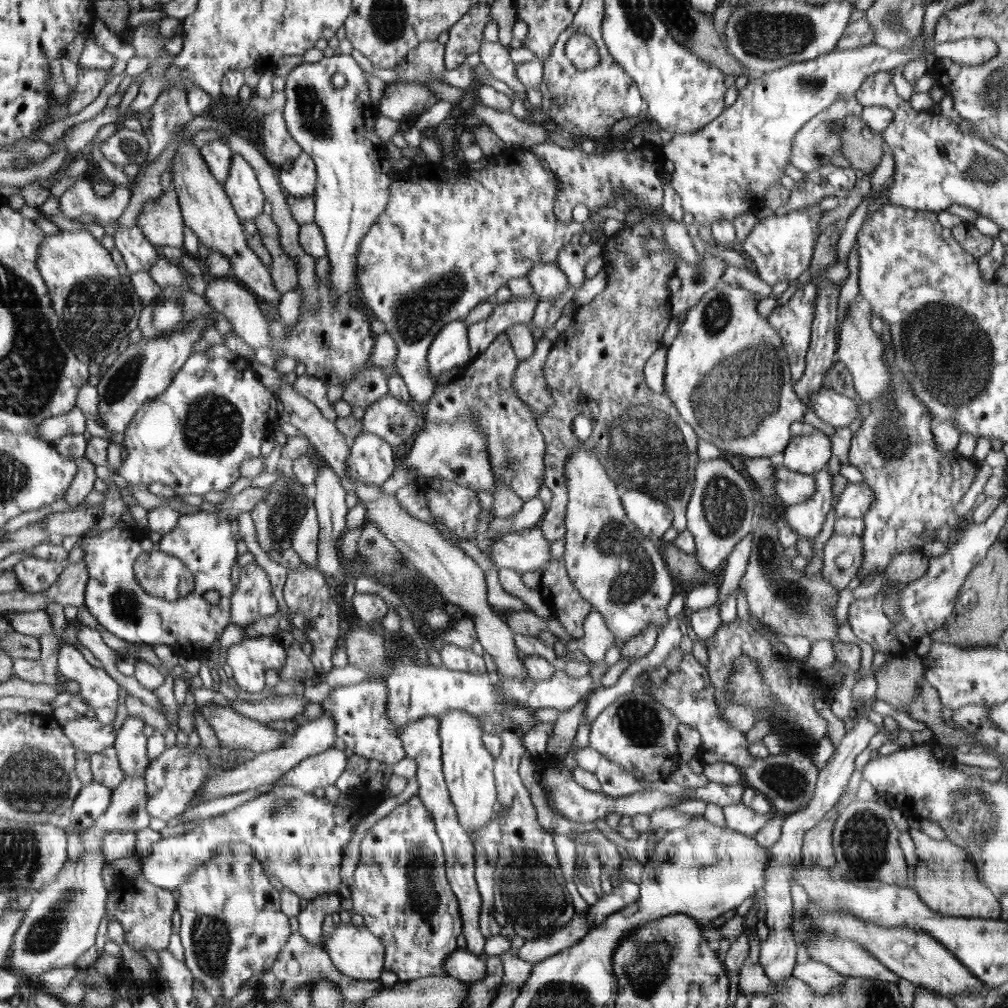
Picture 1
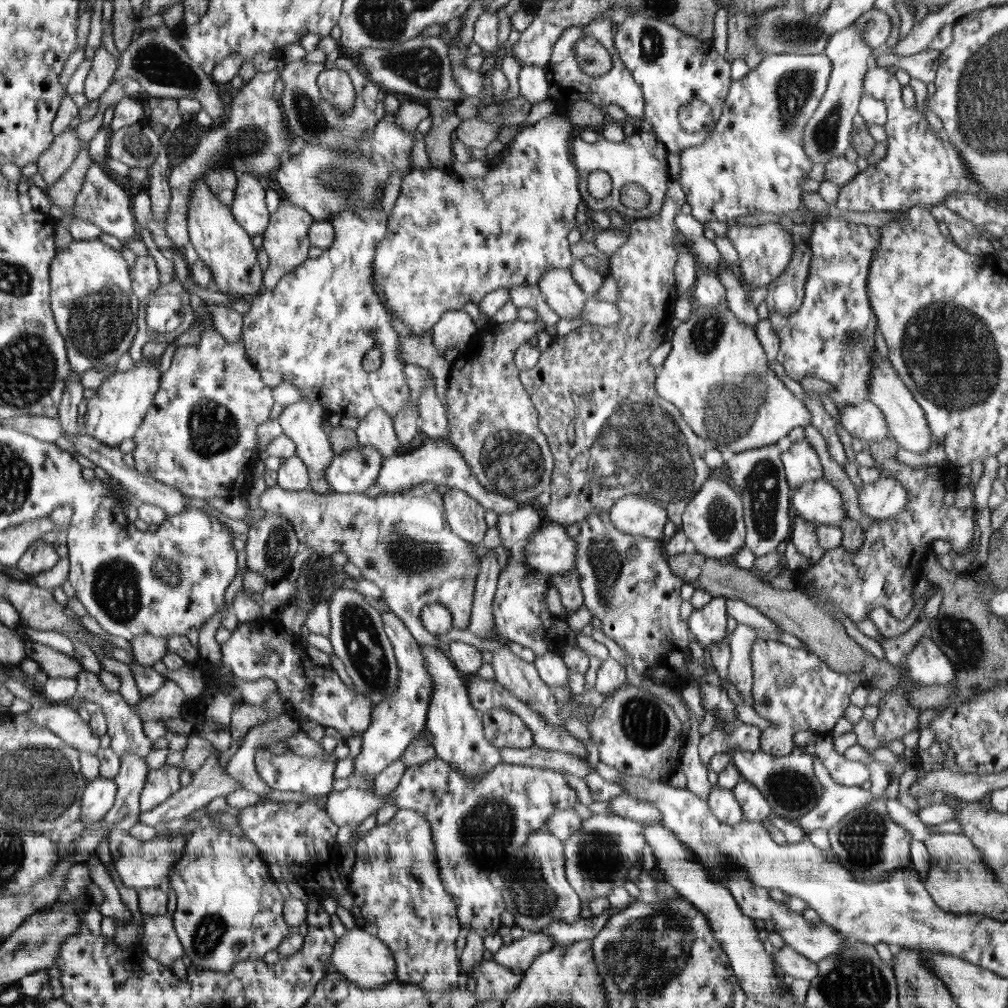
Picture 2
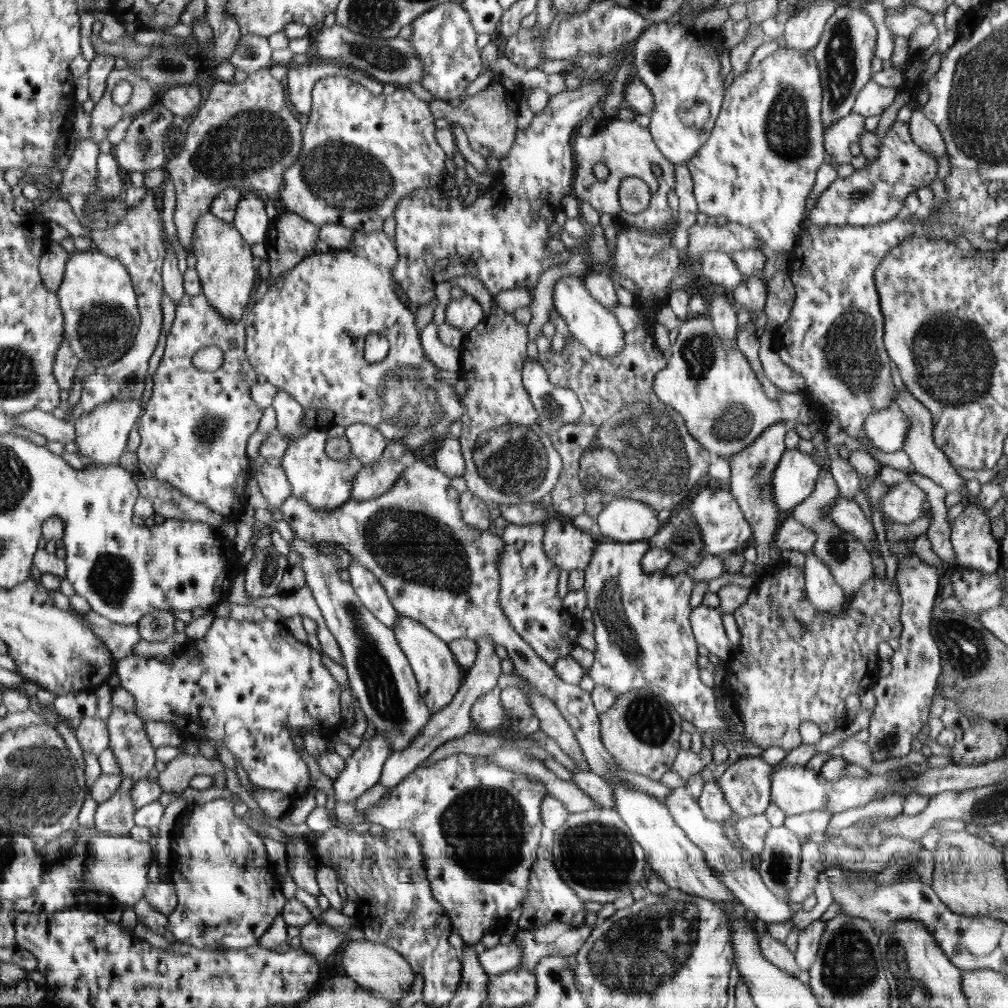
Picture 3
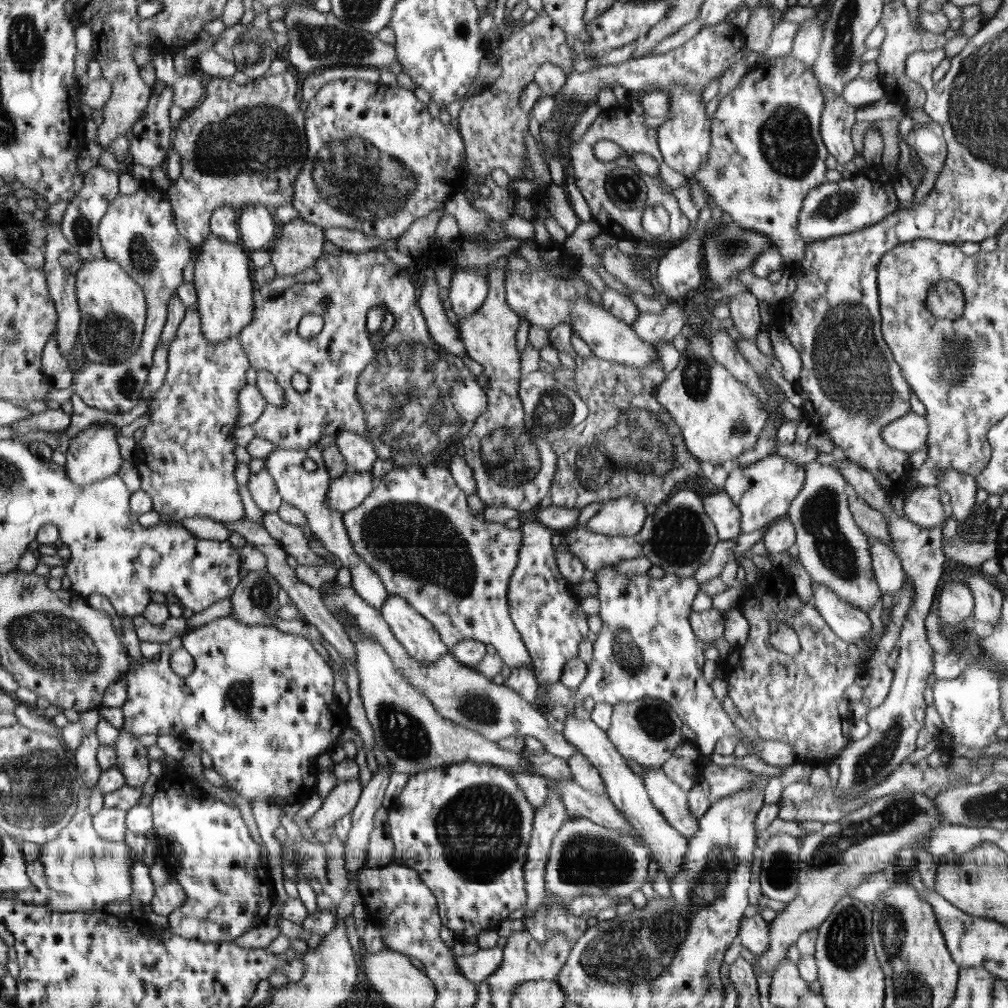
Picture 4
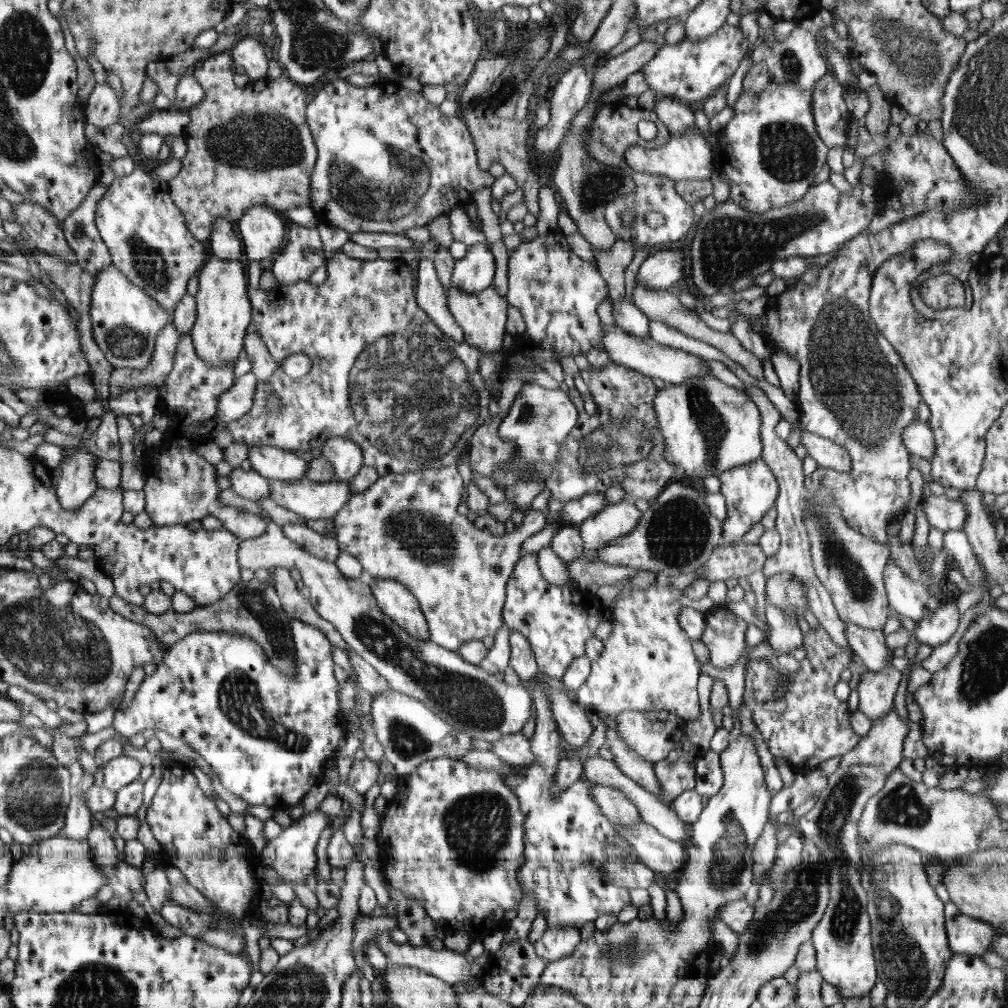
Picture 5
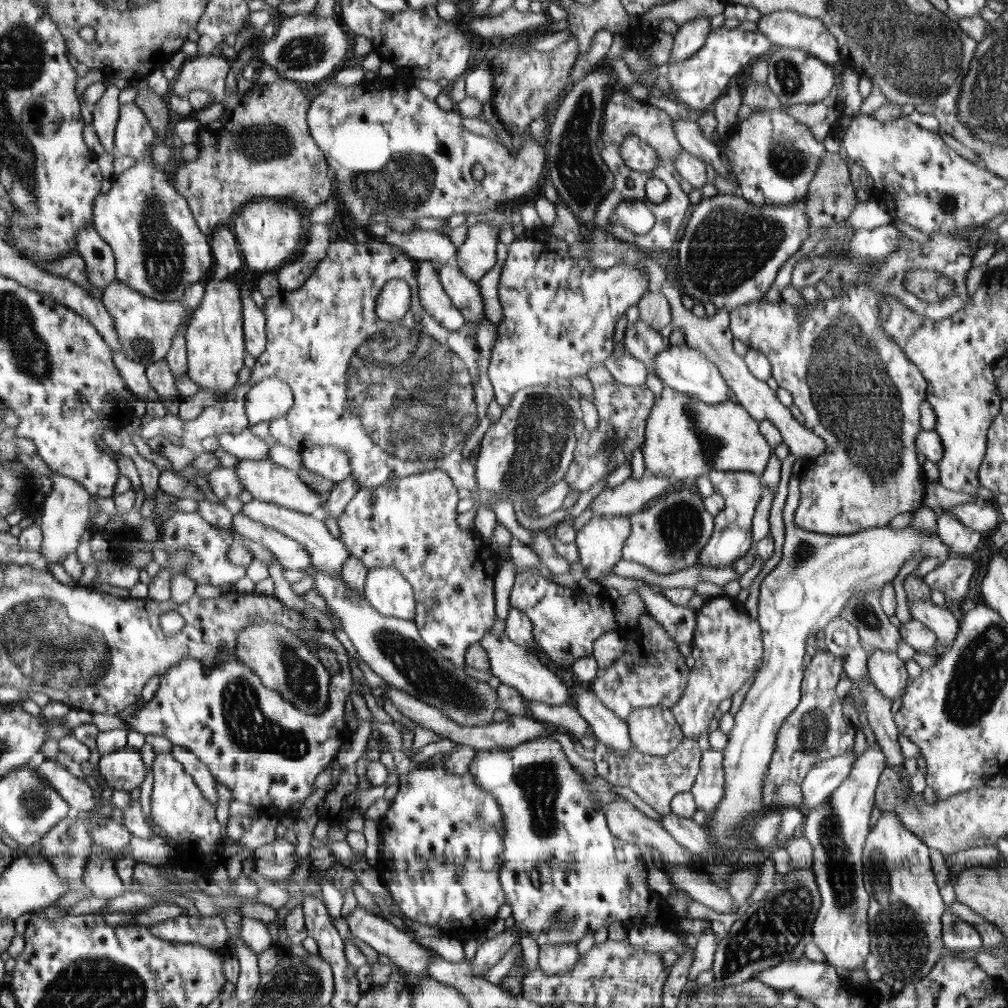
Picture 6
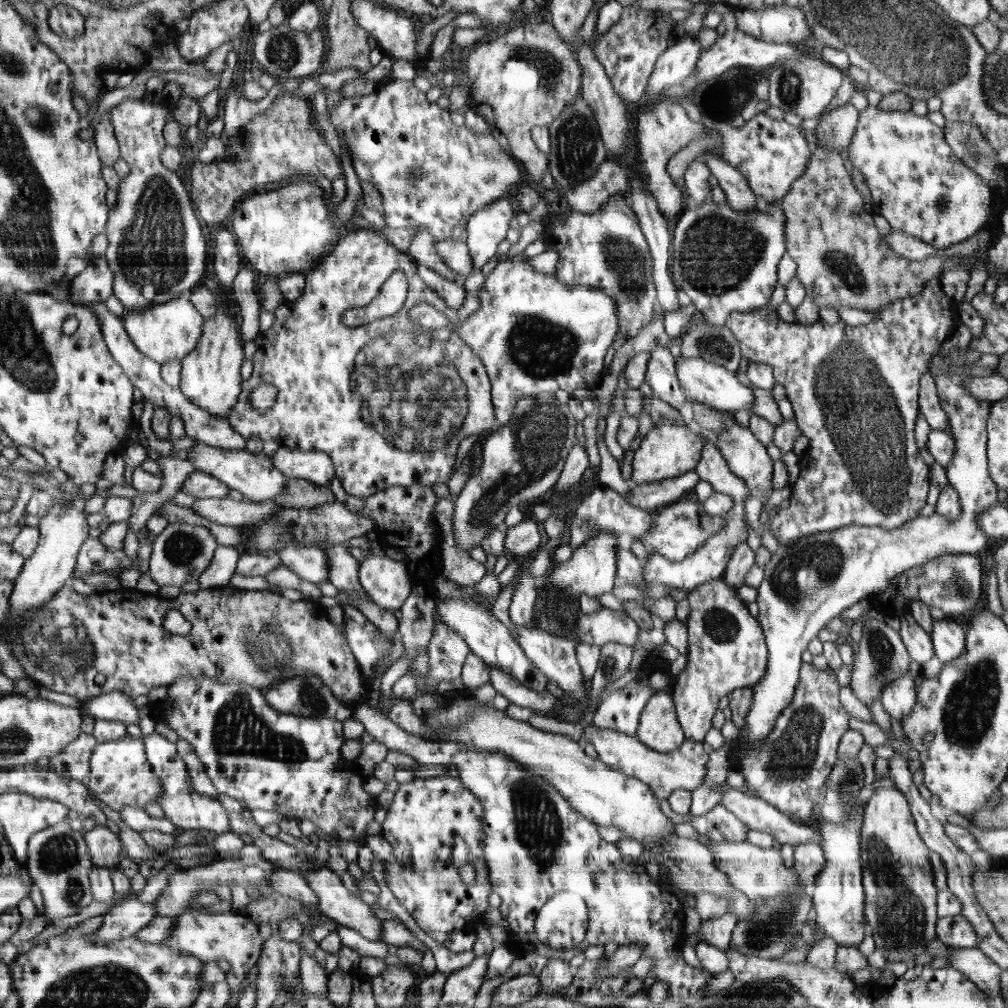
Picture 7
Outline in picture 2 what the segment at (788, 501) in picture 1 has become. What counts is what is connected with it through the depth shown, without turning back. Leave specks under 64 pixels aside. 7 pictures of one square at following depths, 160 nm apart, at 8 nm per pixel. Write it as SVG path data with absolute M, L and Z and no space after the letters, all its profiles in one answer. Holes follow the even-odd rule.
M824 476L818 480L804 482L792 490L790 497L796 516L814 525L840 527L846 521L842 493L837 491Z

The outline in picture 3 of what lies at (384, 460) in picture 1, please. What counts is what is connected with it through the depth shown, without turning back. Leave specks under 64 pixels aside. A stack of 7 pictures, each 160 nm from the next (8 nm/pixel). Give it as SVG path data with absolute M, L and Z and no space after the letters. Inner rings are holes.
M310 429L303 437L291 440L281 456L281 467L291 486L291 495L308 502L314 510L334 510L351 498L355 474L363 464L354 456L347 460L330 458L325 453L327 429Z

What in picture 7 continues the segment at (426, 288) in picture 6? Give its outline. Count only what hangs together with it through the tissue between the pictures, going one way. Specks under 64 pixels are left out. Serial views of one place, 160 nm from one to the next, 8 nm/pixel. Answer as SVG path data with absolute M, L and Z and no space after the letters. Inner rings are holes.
M419 266L419 275L425 283L453 309L459 309L467 292L461 281L451 281L438 274L434 269Z

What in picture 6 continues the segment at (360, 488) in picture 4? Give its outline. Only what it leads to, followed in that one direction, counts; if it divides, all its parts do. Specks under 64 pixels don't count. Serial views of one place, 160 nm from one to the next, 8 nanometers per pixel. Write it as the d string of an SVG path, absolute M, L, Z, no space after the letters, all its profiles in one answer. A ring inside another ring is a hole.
M271 459L239 460L233 471L240 479L243 488L248 490L252 498L256 500L278 504L278 506L296 510L296 512L302 512L302 514L318 516L322 511L326 495L320 495L305 484L297 471L288 470L286 467L272 462Z

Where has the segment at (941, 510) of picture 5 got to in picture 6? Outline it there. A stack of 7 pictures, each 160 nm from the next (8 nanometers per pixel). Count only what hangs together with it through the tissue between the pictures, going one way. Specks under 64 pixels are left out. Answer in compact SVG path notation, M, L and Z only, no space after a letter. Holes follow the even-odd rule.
M967 502L948 508L956 519L967 528L978 533L989 533L996 530L1000 522L1000 514L993 503Z

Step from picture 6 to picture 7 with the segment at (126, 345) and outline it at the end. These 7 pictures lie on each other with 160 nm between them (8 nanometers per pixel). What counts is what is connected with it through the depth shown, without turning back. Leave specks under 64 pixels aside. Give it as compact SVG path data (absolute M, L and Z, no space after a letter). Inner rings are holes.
M188 296L175 298L164 304L156 304L148 310L126 310L122 316L124 330L133 340L134 346L148 358L161 365L172 360L181 362L199 346L203 336L204 318Z

